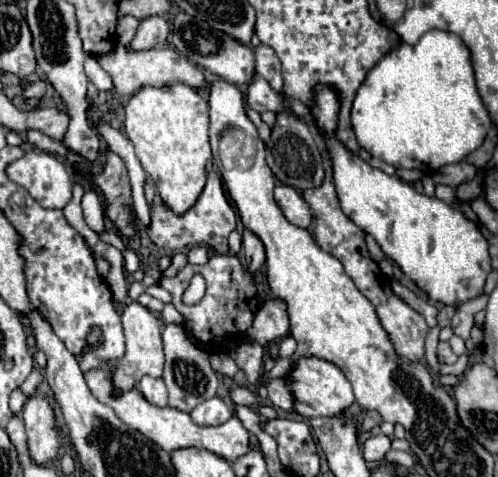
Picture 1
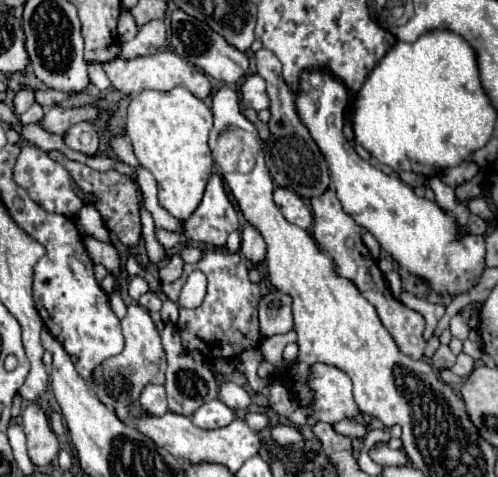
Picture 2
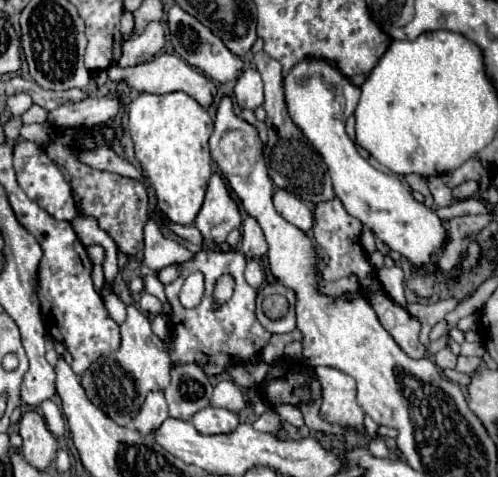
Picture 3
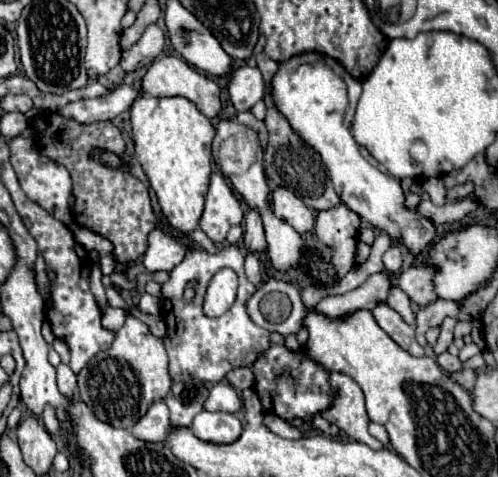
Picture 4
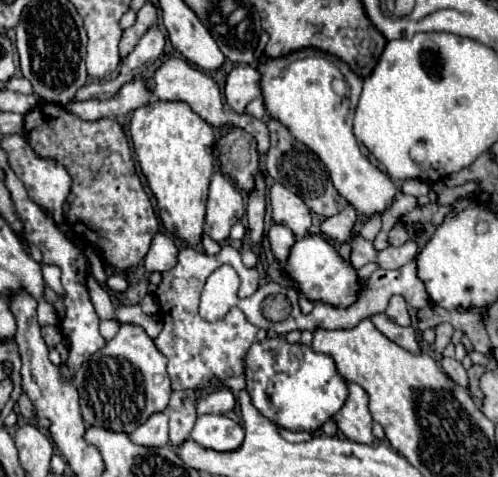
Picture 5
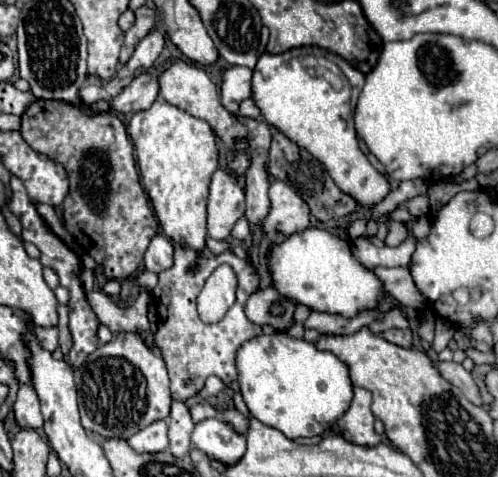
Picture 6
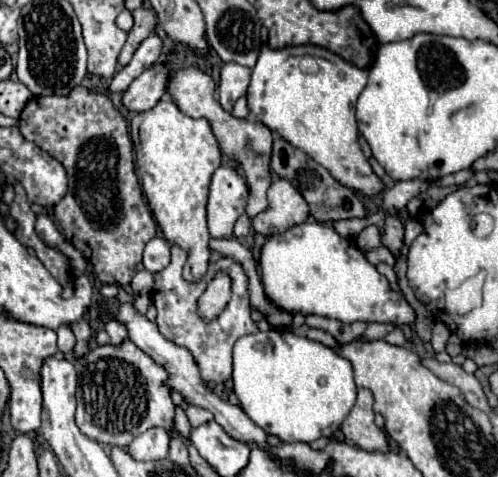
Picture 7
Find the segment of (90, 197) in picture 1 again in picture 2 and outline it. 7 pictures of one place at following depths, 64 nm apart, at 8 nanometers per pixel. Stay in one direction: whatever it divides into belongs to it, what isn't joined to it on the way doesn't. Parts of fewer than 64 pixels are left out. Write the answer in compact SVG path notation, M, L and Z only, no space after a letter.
M84 200L82 202L80 214L78 214L78 230L82 234L90 234L90 236L94 236L94 238L98 238L102 242L110 242L110 232L104 226L102 216L96 210L94 202L90 202L90 200Z

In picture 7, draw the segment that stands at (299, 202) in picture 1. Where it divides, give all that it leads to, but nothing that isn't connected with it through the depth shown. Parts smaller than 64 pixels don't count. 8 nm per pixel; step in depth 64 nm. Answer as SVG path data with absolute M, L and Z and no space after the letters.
M276 178L268 190L268 210L258 214L252 220L252 226L258 234L274 236L286 232L296 224L304 224L308 220L308 204L300 196L300 192L282 178Z

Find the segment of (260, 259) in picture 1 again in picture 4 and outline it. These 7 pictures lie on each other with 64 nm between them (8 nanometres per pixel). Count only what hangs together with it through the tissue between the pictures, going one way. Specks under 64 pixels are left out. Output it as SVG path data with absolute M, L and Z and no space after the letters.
M250 210L244 218L244 250L246 252L264 252L266 240L264 240L264 228L262 220L256 210Z

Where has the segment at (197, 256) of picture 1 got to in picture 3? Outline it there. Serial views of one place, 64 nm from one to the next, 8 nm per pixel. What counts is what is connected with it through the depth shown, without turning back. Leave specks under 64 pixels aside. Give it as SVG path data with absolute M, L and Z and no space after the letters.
M148 218L146 226L144 226L144 242L146 242L144 244L144 262L154 272L158 272L174 262L178 262L178 264L188 262L194 256L194 252L188 250L184 244L178 244L176 240L166 238L152 218Z

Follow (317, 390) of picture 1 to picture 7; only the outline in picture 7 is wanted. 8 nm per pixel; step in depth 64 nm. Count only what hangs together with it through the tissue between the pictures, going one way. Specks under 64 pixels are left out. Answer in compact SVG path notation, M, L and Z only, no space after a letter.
M358 390L356 404L352 406L352 412L344 418L344 424L340 426L344 432L344 438L348 444L364 450L388 450L386 434L376 428L374 424L374 412L372 412L372 392L370 390Z

